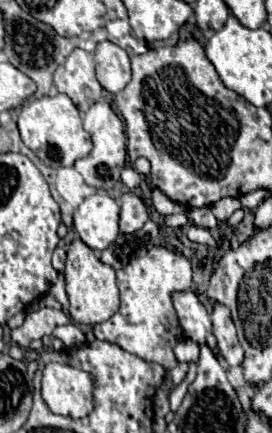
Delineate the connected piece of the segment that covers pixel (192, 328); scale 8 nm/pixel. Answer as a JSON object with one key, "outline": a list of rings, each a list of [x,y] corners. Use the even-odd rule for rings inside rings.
{"outline":[[[192,291],[174,293],[174,307],[176,307],[178,319],[186,337],[192,339],[194,343],[208,343],[208,347],[212,347],[212,353],[218,359],[222,359],[220,353],[216,351],[216,339],[212,335],[212,321],[204,305],[198,301],[198,297]]]}

